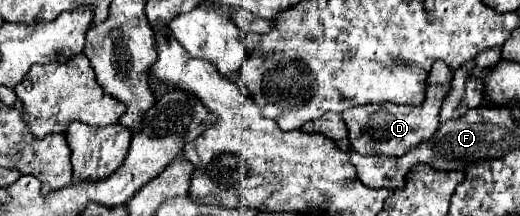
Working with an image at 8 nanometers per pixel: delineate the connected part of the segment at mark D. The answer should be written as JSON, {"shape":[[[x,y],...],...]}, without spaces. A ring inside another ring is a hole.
{"shape":[[[436,61],[426,77],[426,99],[420,105],[364,105],[352,107],[342,113],[342,119],[348,127],[348,141],[360,155],[404,155],[408,149],[414,149],[418,143],[430,139],[440,125],[440,109],[450,91],[452,71],[444,61]],[[372,117],[372,127],[368,127]]]}

